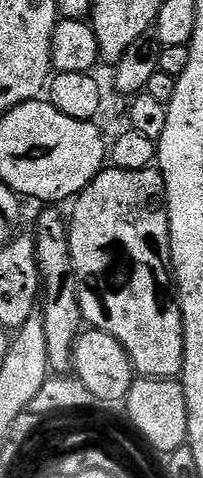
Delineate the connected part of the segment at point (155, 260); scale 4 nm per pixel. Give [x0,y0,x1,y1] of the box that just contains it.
[68,166,184,379]

